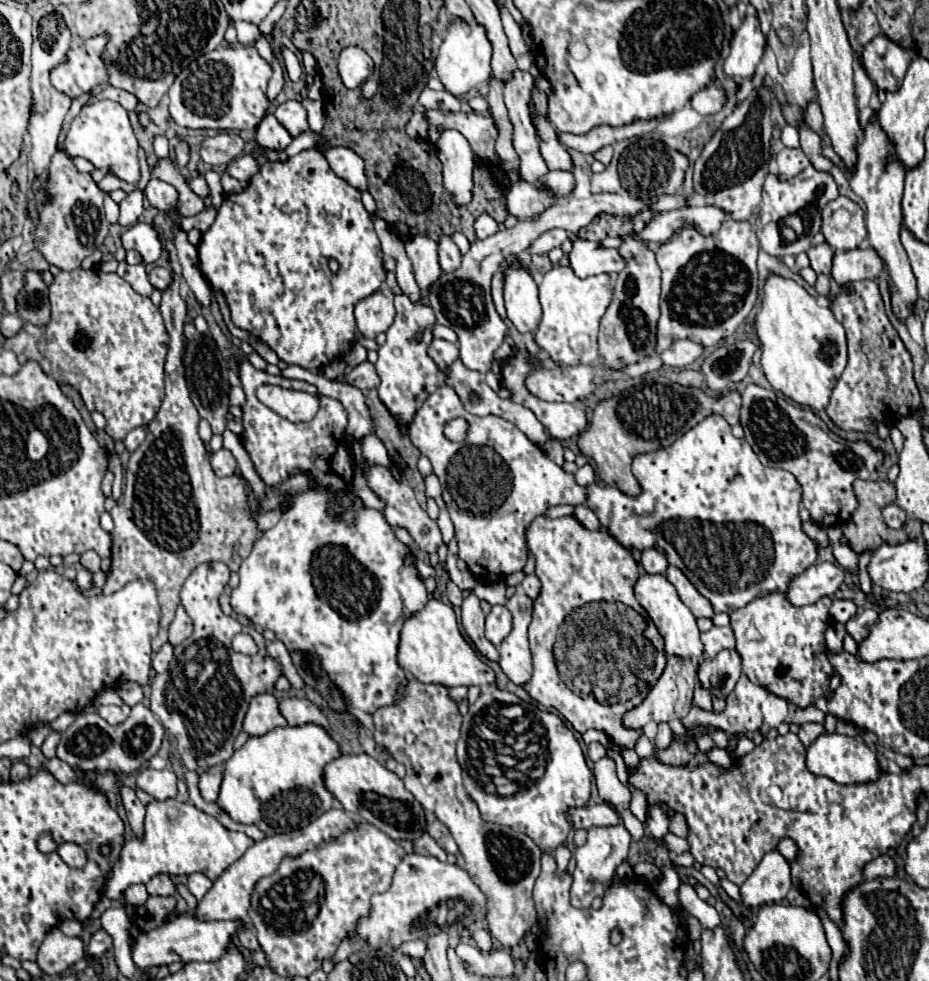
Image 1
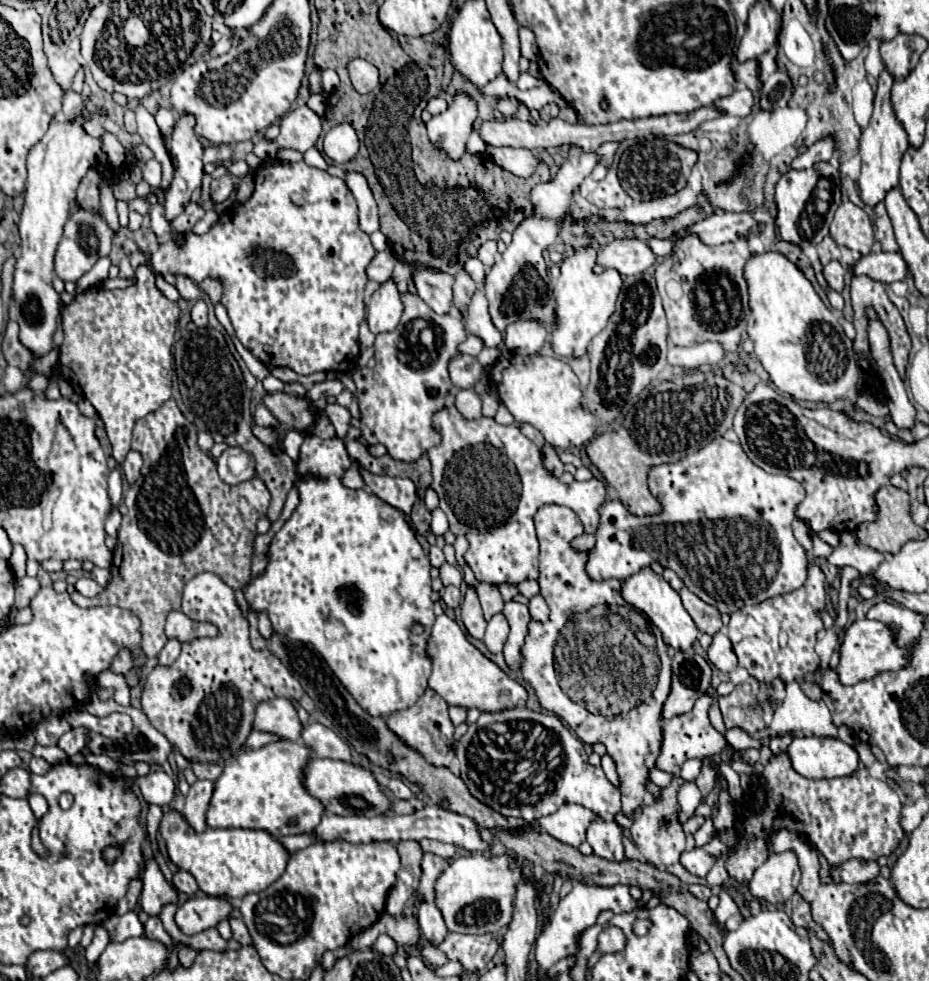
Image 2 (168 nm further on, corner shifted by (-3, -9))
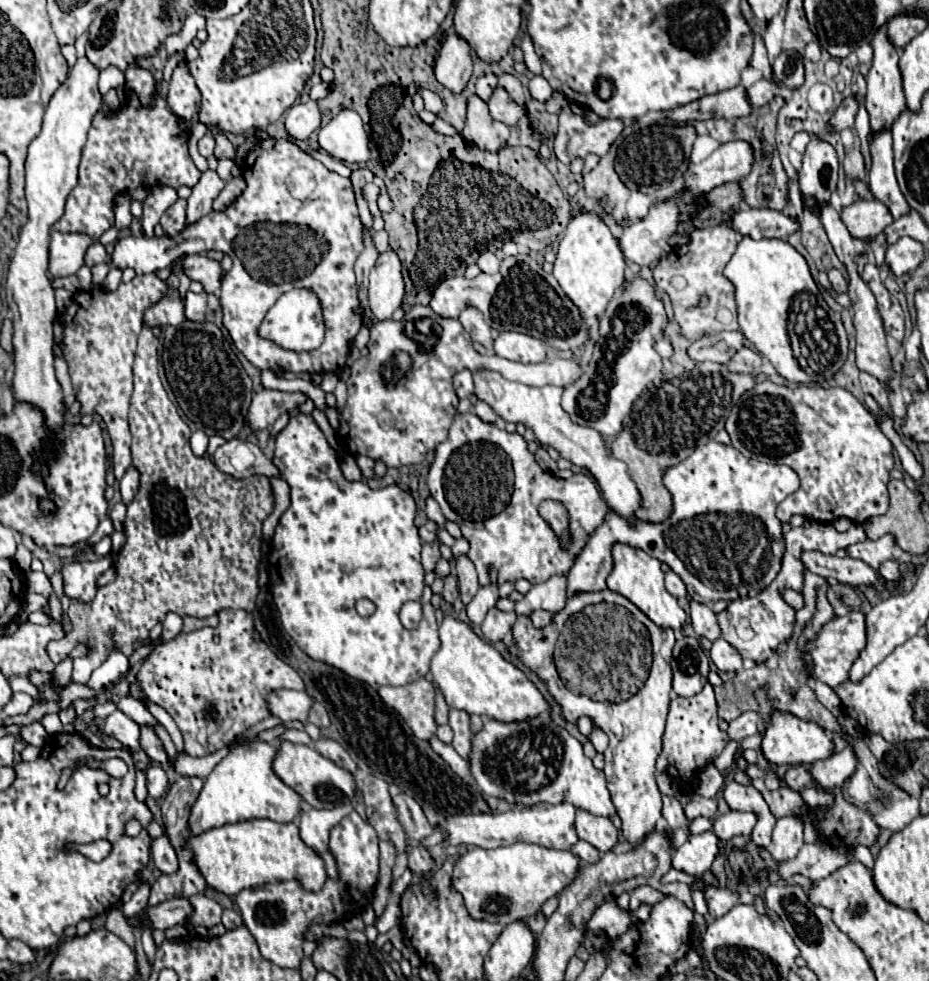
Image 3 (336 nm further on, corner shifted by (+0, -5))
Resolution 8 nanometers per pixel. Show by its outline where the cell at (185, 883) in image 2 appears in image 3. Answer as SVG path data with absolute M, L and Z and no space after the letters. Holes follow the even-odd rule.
M161 836L157 840L153 840L151 844L151 856L155 866L163 872L163 874L175 874L179 870L179 860L175 854L175 848L171 846L167 836Z

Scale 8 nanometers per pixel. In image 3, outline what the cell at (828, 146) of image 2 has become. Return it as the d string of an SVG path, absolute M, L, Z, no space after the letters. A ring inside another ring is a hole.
M855 96L845 98L845 100L841 102L841 106L835 110L835 114L831 116L829 126L831 126L835 132L841 132L841 130L845 130L845 128L853 128L855 114L857 114L857 100L855 100Z

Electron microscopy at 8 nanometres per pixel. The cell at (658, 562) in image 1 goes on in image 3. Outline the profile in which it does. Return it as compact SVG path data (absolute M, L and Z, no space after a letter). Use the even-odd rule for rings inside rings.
M669 570L669 572L665 574L665 588L667 588L675 598L683 598L683 596L687 596L685 584L681 582L681 578L679 578L673 570Z

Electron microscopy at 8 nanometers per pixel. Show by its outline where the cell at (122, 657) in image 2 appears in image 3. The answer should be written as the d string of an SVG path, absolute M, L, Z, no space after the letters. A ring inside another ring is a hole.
M145 328L139 334L139 348L135 354L135 390L129 408L129 426L133 434L131 454L133 466L141 474L139 492L127 506L127 518L123 522L125 544L117 556L117 578L99 588L91 602L71 600L67 616L73 630L65 642L49 642L49 656L53 662L67 658L75 642L89 642L93 638L93 654L73 660L73 682L87 684L91 672L99 668L113 650L123 652L127 658L139 644L149 642L149 632L157 622L163 622L167 612L189 614L195 618L207 618L223 608L255 610L257 598L257 566L261 560L261 524L273 510L273 492L269 478L251 476L235 480L223 474L207 456L195 456L189 448L189 426L181 420L177 408L171 404L161 380L159 380L160 343L155 334Z

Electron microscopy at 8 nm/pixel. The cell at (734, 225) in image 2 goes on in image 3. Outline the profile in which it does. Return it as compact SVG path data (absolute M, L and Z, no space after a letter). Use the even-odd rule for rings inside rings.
M743 208L735 212L729 222L733 230L753 240L761 240L761 238L787 240L789 234L793 234L799 228L795 220L769 208Z

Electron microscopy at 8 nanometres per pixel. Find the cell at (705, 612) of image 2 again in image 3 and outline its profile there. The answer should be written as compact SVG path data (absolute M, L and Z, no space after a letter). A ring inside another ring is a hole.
M691 600L689 602L689 616L691 616L691 624L693 624L693 630L697 632L697 636L705 636L711 642L721 636L721 628L717 624L717 616L707 604Z

